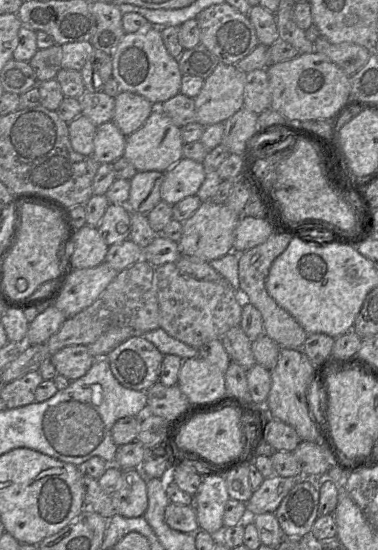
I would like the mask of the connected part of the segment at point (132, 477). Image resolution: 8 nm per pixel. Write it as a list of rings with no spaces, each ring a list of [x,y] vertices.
[[[140,467],[123,470],[120,484],[110,496],[116,514],[127,518],[144,516],[148,507],[147,479],[140,472]]]

